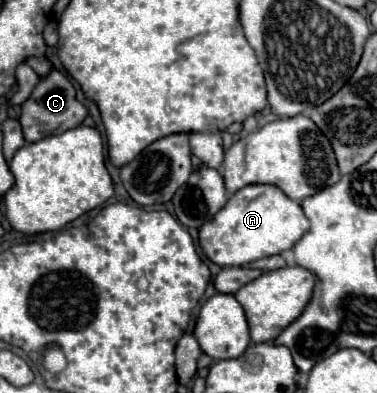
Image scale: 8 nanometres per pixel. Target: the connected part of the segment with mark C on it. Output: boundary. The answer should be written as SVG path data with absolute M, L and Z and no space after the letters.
M52 72L44 80L40 80L30 94L30 98L22 104L22 114L20 114L20 124L24 132L26 142L36 142L46 136L56 136L60 132L66 132L70 128L76 128L84 118L88 110L76 100L76 90L72 82L62 74L62 72Z

